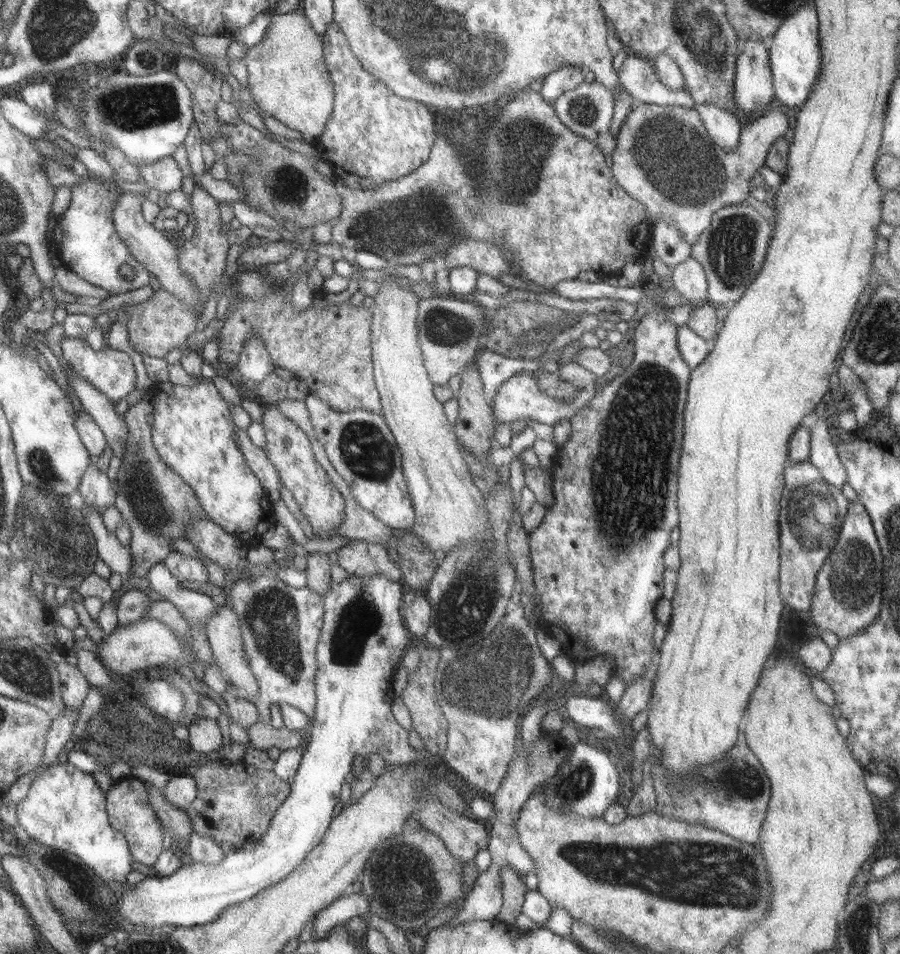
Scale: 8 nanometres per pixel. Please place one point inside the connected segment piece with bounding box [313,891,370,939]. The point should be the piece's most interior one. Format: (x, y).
(351, 905)

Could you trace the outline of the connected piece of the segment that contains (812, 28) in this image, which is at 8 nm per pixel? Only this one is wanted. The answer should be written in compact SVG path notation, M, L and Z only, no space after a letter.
M806 4L800 11L794 12L780 26L771 39L770 60L773 80L777 90L777 99L786 107L802 106L806 103L813 88L821 78L821 56L818 38L819 21L815 6Z

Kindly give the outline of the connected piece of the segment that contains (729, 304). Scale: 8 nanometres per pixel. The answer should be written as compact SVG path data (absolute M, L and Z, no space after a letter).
M748 202L731 204L728 207L721 208L713 216L712 226L704 232L692 245L692 254L694 260L697 260L706 273L708 283L708 301L717 306L726 307L730 310L743 295L743 292L753 282L753 278L761 269L767 251L767 244L774 231L774 221L766 220L761 212L754 209Z

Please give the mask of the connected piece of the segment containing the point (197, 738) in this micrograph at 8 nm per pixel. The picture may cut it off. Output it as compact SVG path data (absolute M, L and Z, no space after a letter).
M198 718L187 726L189 730L190 748L198 751L206 758L216 756L222 746L222 732L216 720Z

